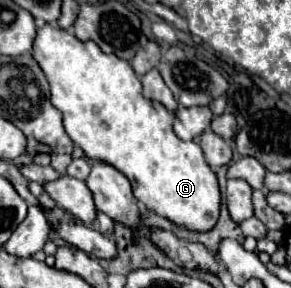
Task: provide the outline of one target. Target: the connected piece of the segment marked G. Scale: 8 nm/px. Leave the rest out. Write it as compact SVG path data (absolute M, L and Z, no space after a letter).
M45 24L43 28L37 30L35 42L33 42L33 58L35 58L37 64L41 66L45 78L47 78L47 82L49 82L49 86L51 86L51 104L63 114L65 132L71 136L71 140L73 140L77 146L83 148L83 152L85 152L85 156L87 156L89 160L103 160L103 162L115 166L119 172L123 172L123 174L127 176L127 180L131 182L131 188L133 188L133 196L135 196L145 208L153 210L155 214L159 214L159 216L163 216L163 218L169 218L169 220L175 222L177 226L185 226L187 230L199 230L199 232L211 230L211 228L215 226L215 222L217 222L217 218L219 218L219 206L221 206L221 192L219 192L219 184L217 184L215 172L213 172L213 170L209 168L209 164L205 162L199 144L195 144L193 140L191 140L191 142L185 142L185 140L181 140L181 138L175 136L175 132L173 132L173 114L171 114L163 104L159 104L159 102L153 104L151 100L143 98L143 94L141 94L141 88L143 88L143 86L141 86L141 80L139 80L139 76L135 74L135 70L131 68L131 64L129 64L127 60L123 60L123 58L119 58L119 56L115 56L115 54L105 54L95 42L91 42L91 40L81 42L75 34L71 34L71 32L65 30L65 28L59 28L59 26L55 26L55 24Z

